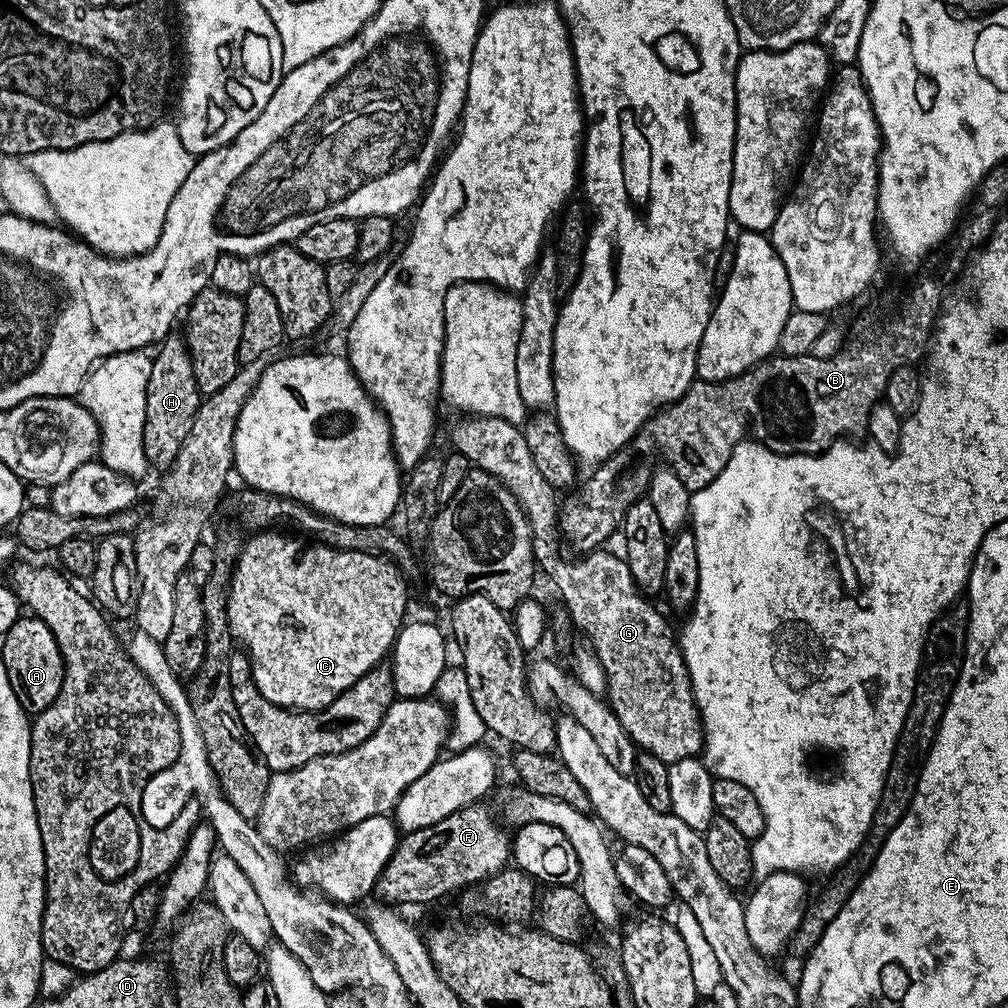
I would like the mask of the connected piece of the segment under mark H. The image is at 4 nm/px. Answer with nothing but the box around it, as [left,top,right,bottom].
[144,334,202,470]

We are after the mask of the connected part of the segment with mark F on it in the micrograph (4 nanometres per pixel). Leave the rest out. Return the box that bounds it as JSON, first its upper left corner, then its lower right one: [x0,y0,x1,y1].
[375,802,510,906]

